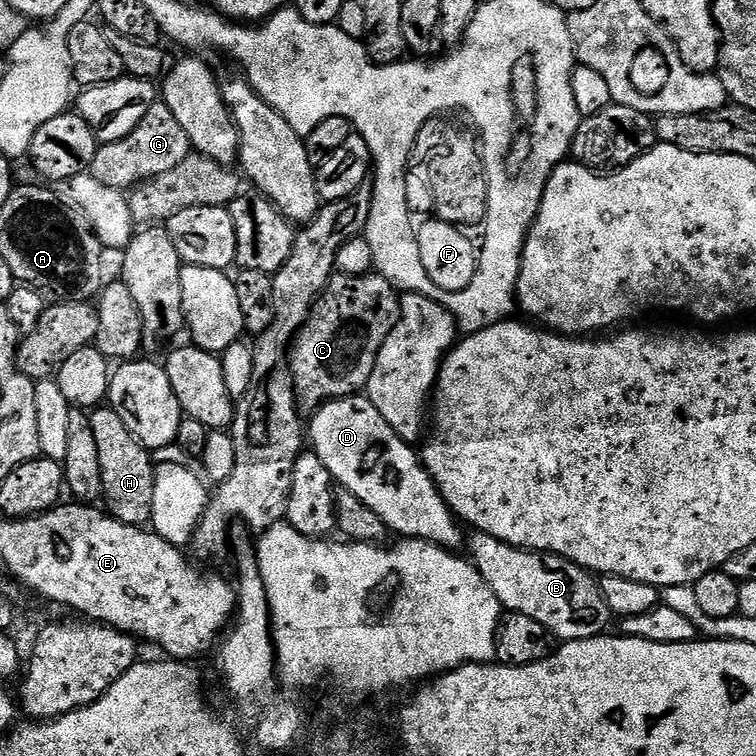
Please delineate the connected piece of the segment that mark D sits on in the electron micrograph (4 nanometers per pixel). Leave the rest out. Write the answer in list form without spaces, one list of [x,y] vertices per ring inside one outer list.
[[[367,395],[330,400],[311,413],[310,420],[311,451],[322,458],[333,481],[343,491],[354,494],[354,498],[362,498],[362,502],[382,518],[385,529],[392,531],[393,528],[397,537],[425,540],[440,548],[460,550],[465,547],[465,529],[436,489],[417,449],[390,430],[390,422],[374,410],[374,402],[370,402]]]

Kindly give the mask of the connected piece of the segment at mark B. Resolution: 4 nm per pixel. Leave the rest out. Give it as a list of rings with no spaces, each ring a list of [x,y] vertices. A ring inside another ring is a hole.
[[[476,532],[473,537],[466,544],[467,549],[472,550],[470,559],[482,578],[486,578],[490,590],[494,590],[501,609],[526,614],[526,618],[542,622],[542,626],[546,626],[546,630],[550,630],[560,642],[589,640],[609,631],[608,623],[613,623],[613,614],[606,606],[606,598],[602,598],[597,577],[588,569],[580,568],[574,562],[550,552],[529,552],[526,548],[515,548],[485,532]]]

